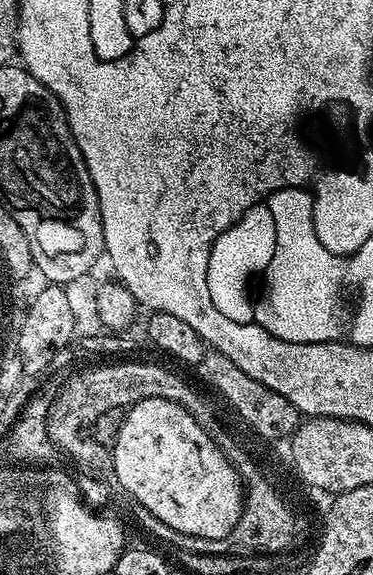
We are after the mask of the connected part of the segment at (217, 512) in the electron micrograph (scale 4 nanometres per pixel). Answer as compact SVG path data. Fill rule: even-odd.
M151 398L135 402L133 406L127 407L124 423L120 426L120 431L116 434L116 443L111 443L110 449L113 458L114 472L117 473L118 480L121 481L122 488L126 490L140 505L144 505L147 510L162 524L166 524L170 529L177 530L178 533L186 534L194 538L225 538L232 533L234 524L238 524L240 513L244 507L244 483L236 467L228 461L227 456L220 451L219 446L211 438L202 424L184 406L179 406L177 402L162 400L161 398Z

